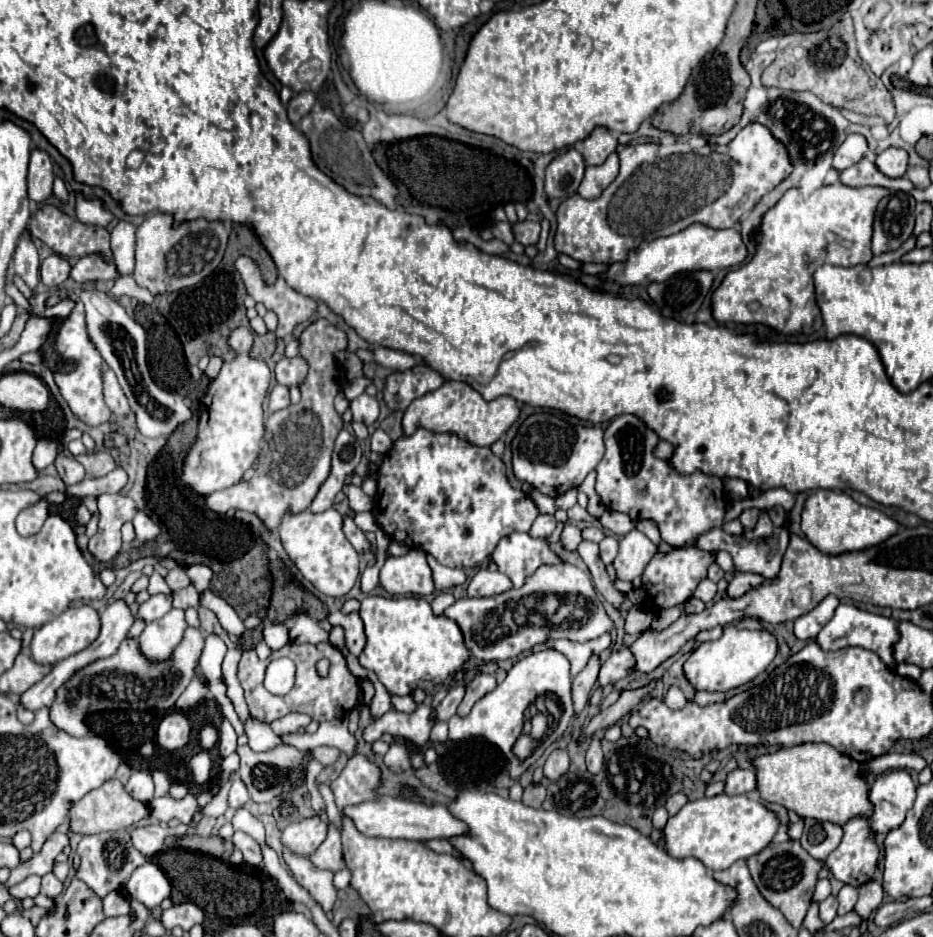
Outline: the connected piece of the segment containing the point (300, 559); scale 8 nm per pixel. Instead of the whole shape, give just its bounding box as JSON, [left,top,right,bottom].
[280,509,358,597]

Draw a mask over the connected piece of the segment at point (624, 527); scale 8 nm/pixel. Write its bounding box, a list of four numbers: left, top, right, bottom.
[600,511,636,535]

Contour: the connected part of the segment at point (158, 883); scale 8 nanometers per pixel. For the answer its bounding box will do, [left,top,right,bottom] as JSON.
[126,863,170,909]

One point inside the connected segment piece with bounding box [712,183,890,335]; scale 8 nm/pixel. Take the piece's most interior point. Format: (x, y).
(834, 224)

